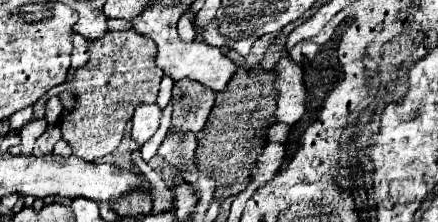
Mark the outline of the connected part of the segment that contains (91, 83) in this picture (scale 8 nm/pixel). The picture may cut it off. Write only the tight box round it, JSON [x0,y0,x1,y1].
[57,30,163,162]

